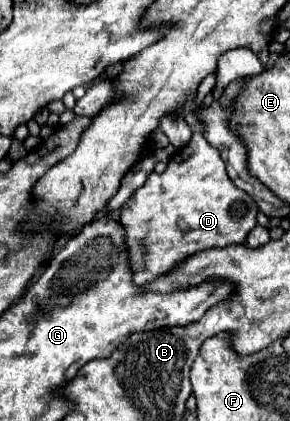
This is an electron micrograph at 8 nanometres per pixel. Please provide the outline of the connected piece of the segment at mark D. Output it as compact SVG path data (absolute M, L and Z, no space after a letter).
M193 134L191 142L177 150L177 160L169 160L163 174L151 172L147 182L135 190L135 194L121 206L119 224L125 230L125 244L129 250L129 262L133 270L133 282L137 286L143 286L157 278L159 274L169 272L177 262L185 260L187 256L209 250L209 248L223 248L229 244L243 244L247 234L257 226L257 206L249 194L233 186L225 172L225 162L219 156L219 150L213 148L203 134Z

